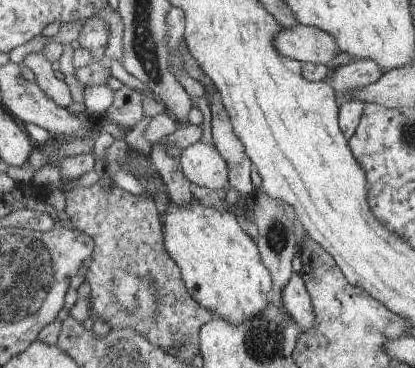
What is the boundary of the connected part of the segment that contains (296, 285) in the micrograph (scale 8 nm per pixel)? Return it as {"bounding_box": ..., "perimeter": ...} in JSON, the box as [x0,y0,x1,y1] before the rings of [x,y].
{"bounding_box":[282,271,316,331],"perimeter":[[[300,271],[294,272],[290,282],[286,284],[282,292],[282,301],[284,308],[294,316],[303,331],[312,329],[316,325],[316,314],[310,292]]]}

